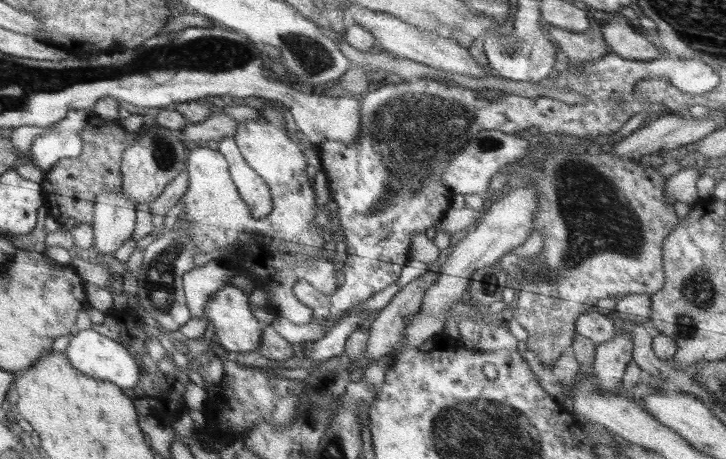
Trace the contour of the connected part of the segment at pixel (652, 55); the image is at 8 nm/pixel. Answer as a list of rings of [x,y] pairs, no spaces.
[[[612,17],[602,26],[602,37],[610,52],[630,60],[647,61],[659,59],[657,42],[654,38],[638,34],[633,26],[621,17]]]

